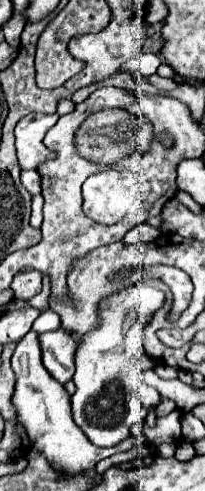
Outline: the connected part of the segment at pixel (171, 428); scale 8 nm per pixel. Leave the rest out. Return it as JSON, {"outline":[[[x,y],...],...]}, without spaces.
{"outline":[[[174,410],[172,414],[164,416],[164,418],[158,418],[156,420],[156,428],[148,428],[146,430],[146,438],[150,444],[160,444],[160,442],[180,442],[180,418],[182,418],[182,412],[180,410]]]}

